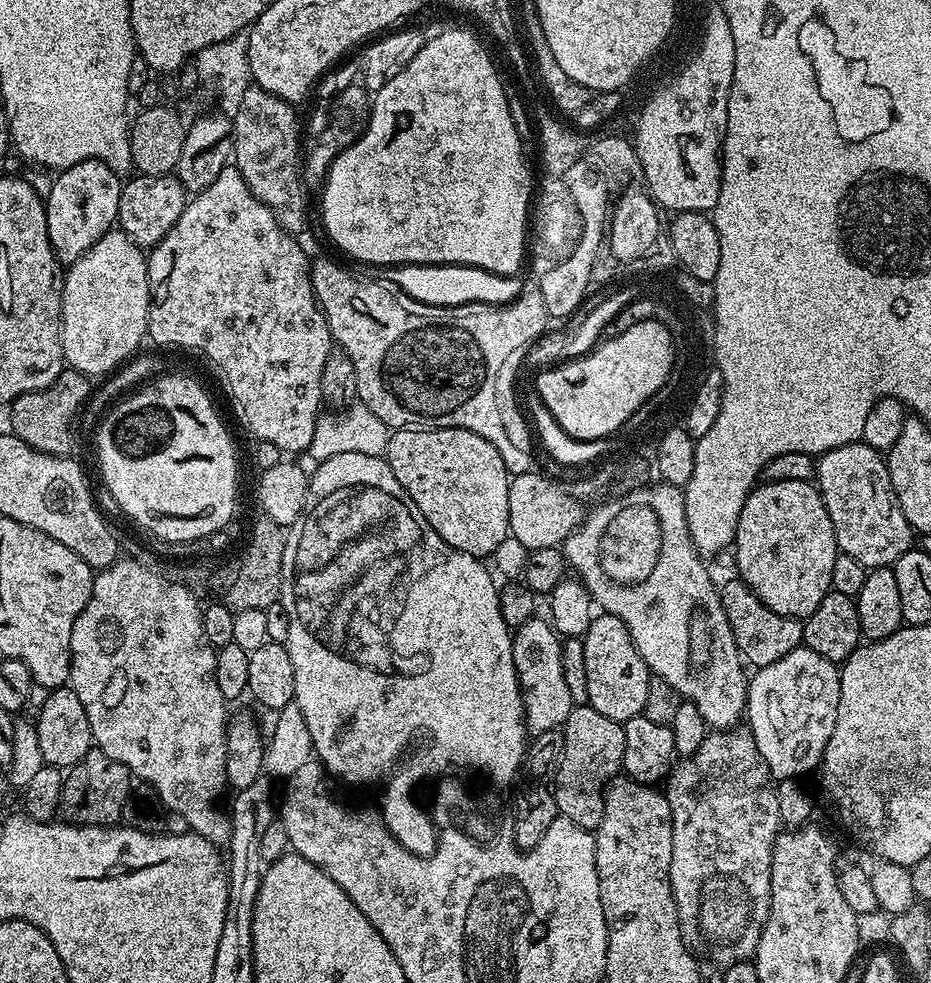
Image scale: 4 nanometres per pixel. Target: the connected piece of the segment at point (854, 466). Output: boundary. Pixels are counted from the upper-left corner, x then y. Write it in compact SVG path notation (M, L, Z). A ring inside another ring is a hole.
M859 440L823 453L815 465L814 482L830 515L841 555L871 570L891 567L902 554L911 551L914 530L895 502L888 465L880 452Z

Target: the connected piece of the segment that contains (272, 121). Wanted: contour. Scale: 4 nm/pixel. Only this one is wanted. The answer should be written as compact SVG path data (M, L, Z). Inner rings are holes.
M249 87L232 120L232 156L246 186L267 206L281 226L302 246L308 257L317 255L318 241L308 229L308 200L302 179L302 150L297 109L264 88Z

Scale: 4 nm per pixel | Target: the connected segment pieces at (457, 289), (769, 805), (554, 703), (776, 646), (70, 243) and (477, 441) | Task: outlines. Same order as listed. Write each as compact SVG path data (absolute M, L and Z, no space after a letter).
M401 264L389 267L387 272L387 279L399 291L423 304L443 308L453 308L459 304L508 304L522 291L519 275L499 276L464 264Z
M712 730L701 739L696 753L681 759L666 777L666 795L670 814L672 815L672 861L670 862L670 882L672 896L676 900L678 922L684 935L684 942L693 953L713 960L719 966L742 964L751 961L756 955L758 938L764 929L764 923L770 910L770 866L772 865L772 847L781 831L780 815L778 814L778 798L772 771L766 766L762 754L758 754L758 746L754 742L751 731L743 730Z
M533 618L512 632L512 658L524 698L524 726L529 733L557 730L568 720L574 707L562 666L561 637L547 619Z
M739 578L728 580L718 588L722 610L726 616L726 622L730 624L730 630L734 636L734 642L738 646L743 663L753 669L770 666L770 662L778 662L778 658L786 658L790 650L801 647L804 642L804 625L793 616L774 614Z
M83 160L63 169L52 184L48 196L46 192L46 226L50 234L52 248L61 265L73 264L98 238L113 231L118 220L121 177L104 160Z
M402 428L389 435L386 459L390 470L394 470L394 478L402 482L422 518L426 518L448 547L477 558L488 558L509 536L510 501L507 496L510 477L502 454L498 454L486 438L461 428Z

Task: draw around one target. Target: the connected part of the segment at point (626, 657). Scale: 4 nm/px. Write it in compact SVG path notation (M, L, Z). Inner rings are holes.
M608 613L595 615L581 643L580 655L585 664L588 703L591 707L620 723L641 715L651 695L652 675L622 620Z

